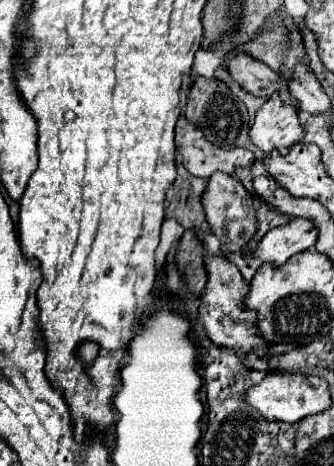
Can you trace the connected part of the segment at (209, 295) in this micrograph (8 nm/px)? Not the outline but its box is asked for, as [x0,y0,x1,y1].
[199,255,267,357]

